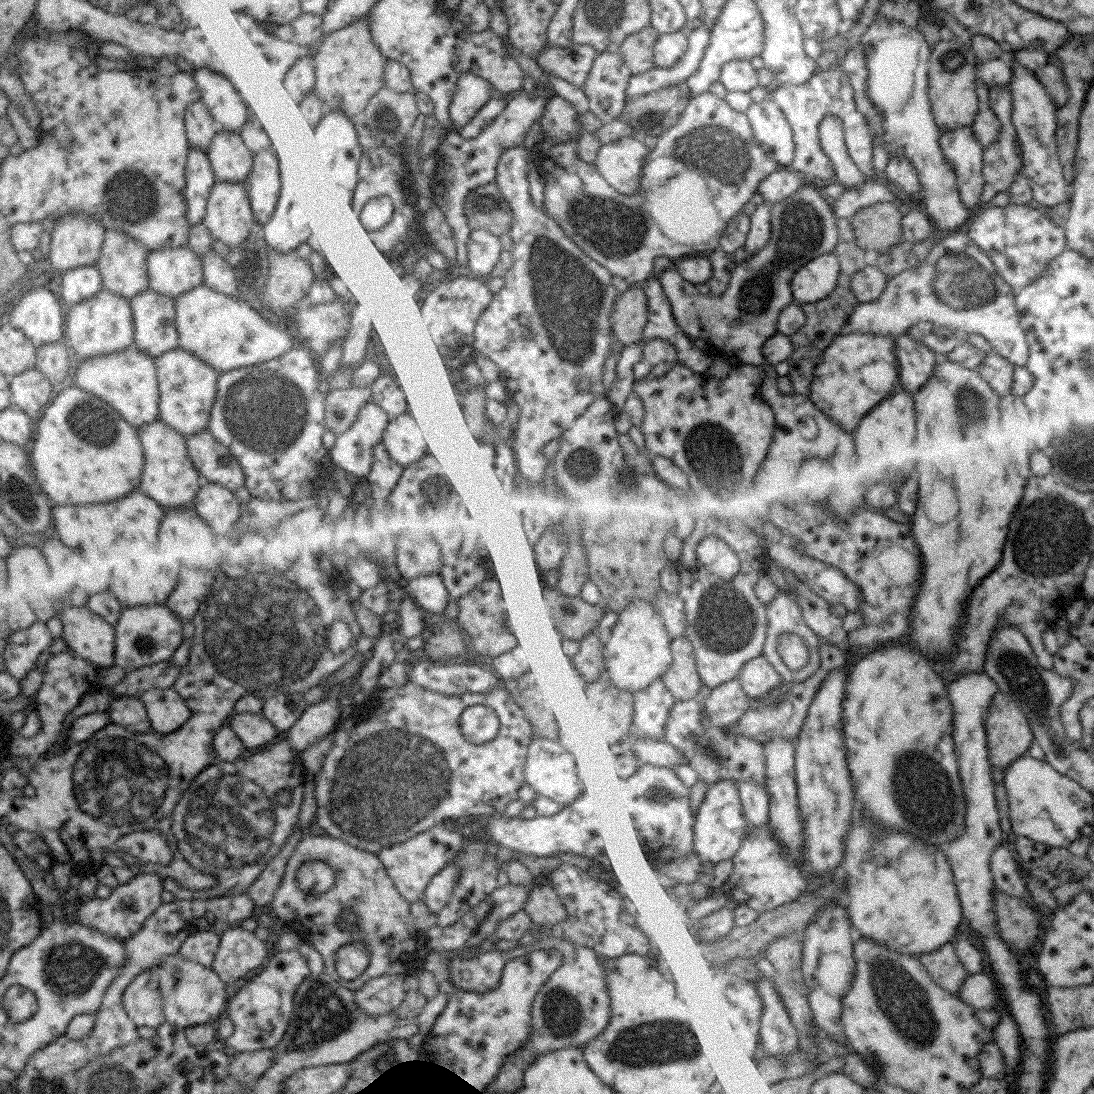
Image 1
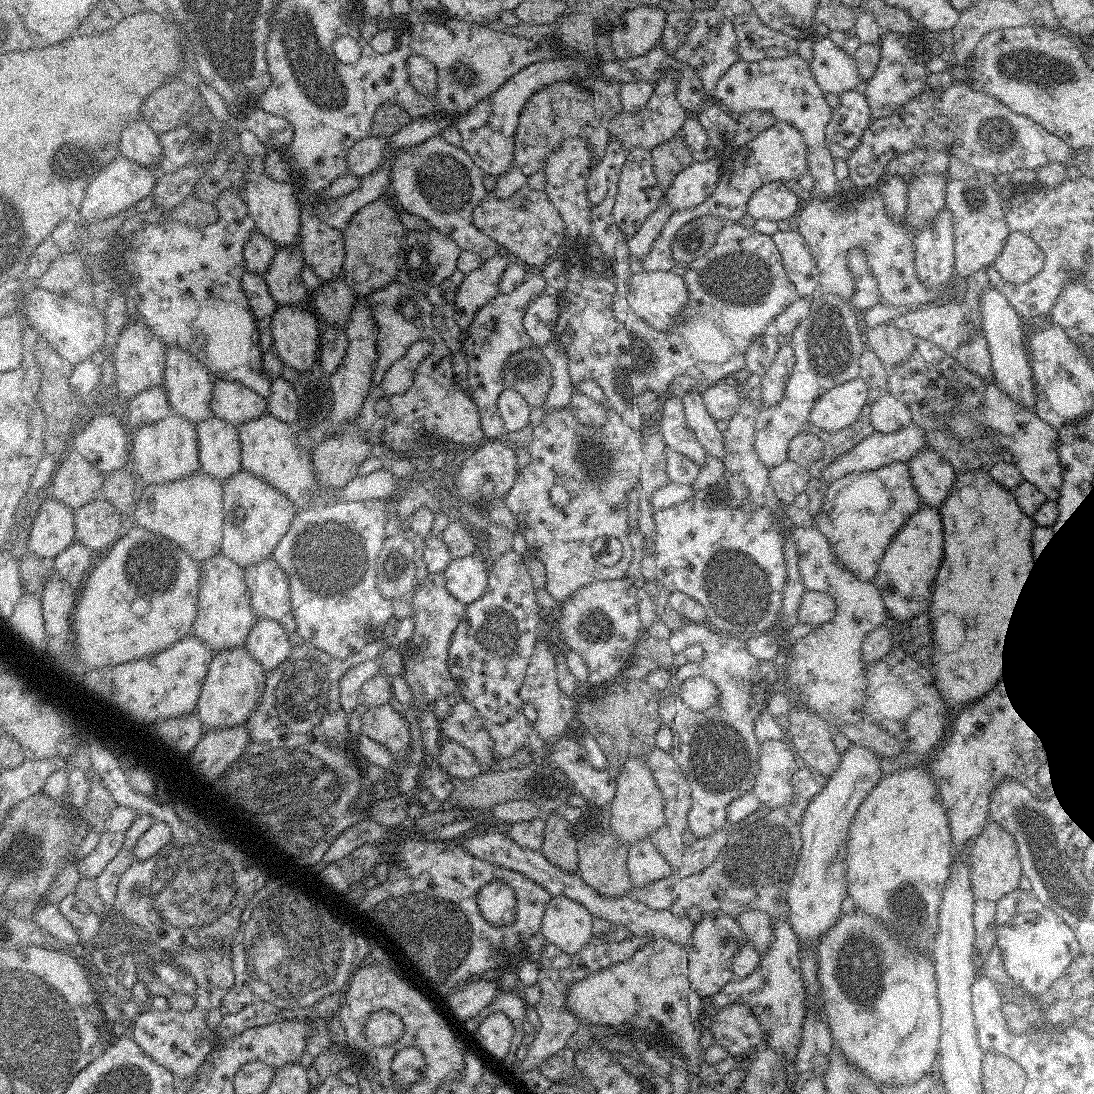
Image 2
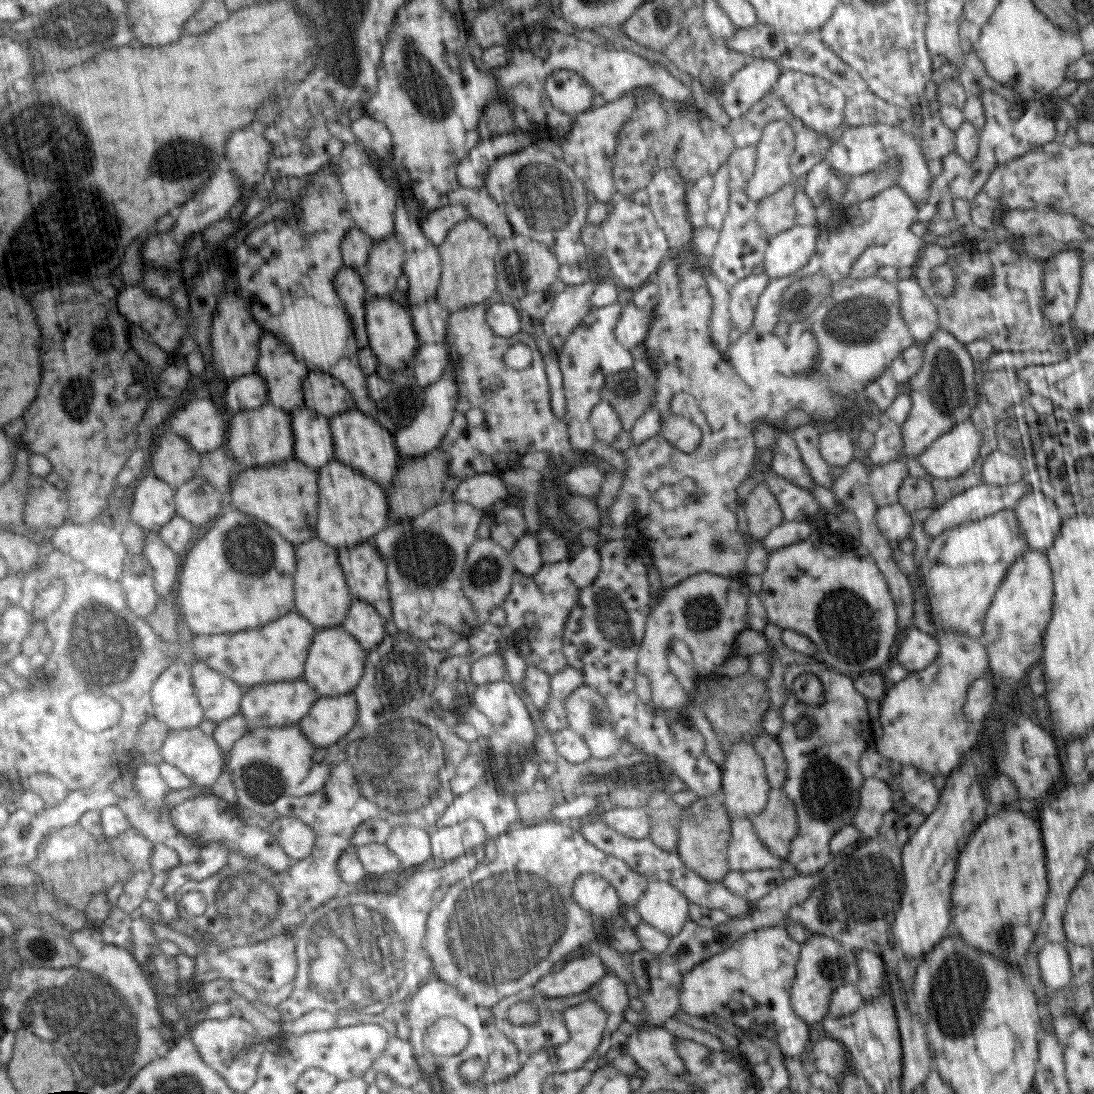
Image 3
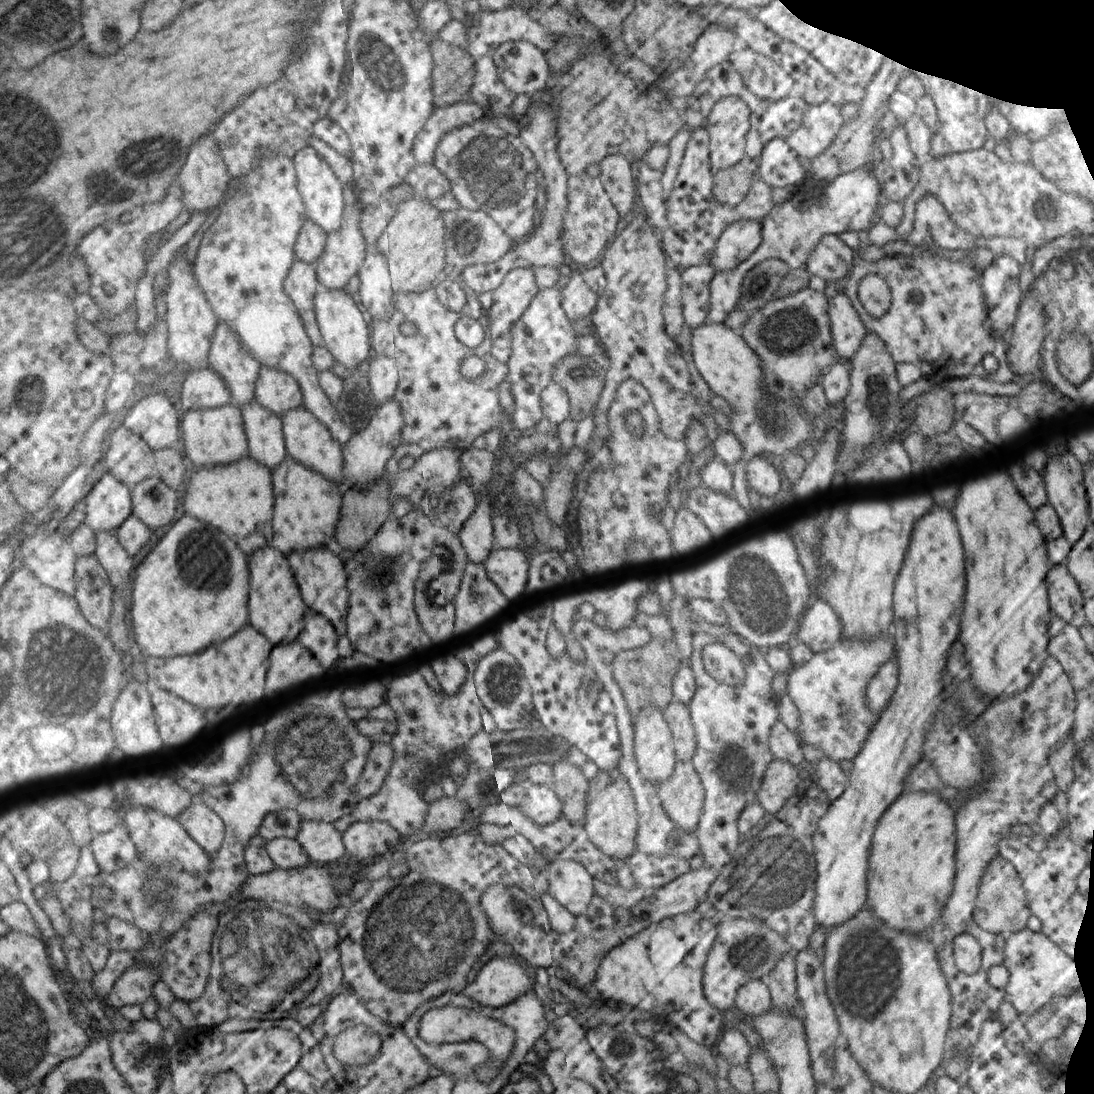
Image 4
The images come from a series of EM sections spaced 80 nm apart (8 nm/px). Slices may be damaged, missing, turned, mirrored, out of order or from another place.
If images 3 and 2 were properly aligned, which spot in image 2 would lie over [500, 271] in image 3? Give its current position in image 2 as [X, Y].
[403, 260]

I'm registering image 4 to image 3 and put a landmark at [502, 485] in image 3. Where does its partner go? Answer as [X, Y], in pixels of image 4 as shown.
[448, 466]

